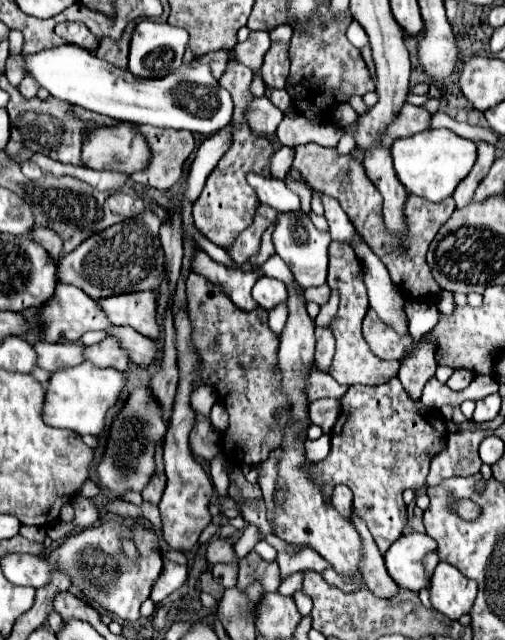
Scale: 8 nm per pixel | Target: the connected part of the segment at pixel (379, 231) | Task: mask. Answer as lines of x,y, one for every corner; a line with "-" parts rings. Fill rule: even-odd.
307,143
301,147
295,147
297,151
297,169
307,177
309,185
321,193
327,193
335,197
343,211
349,215
357,231
365,237
369,247
375,251
375,255
385,263
391,279
395,285
405,291
411,299
433,299
431,295
439,295
441,287
437,287
437,281
433,279
427,263
425,253
433,237
437,235
439,227
451,217
455,211
455,201
449,197
441,203
429,203
427,199
409,195
405,203
405,225
407,233
397,235
391,233
383,225
383,213
381,213
381,193
375,189
371,179
365,175
365,169
361,163
353,163
349,155
339,155
337,149
325,149
316,143

